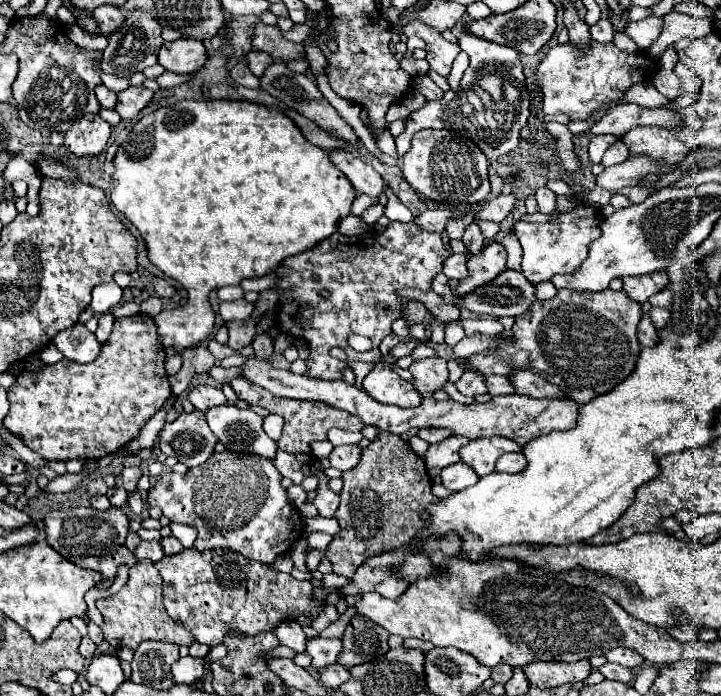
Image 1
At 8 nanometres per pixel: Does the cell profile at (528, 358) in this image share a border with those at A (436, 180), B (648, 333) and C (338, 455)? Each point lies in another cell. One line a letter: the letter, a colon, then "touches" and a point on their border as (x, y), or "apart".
A: apart
B: touches (637, 331)
C: apart

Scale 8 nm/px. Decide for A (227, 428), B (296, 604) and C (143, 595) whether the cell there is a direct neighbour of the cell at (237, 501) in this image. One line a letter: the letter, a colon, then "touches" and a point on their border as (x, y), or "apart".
A: touches (251, 453)
B: touches (234, 552)
C: apart

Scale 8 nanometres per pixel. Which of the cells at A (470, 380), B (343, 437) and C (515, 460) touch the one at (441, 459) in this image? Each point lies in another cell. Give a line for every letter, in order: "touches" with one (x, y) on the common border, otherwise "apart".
A: apart
B: apart
C: apart

